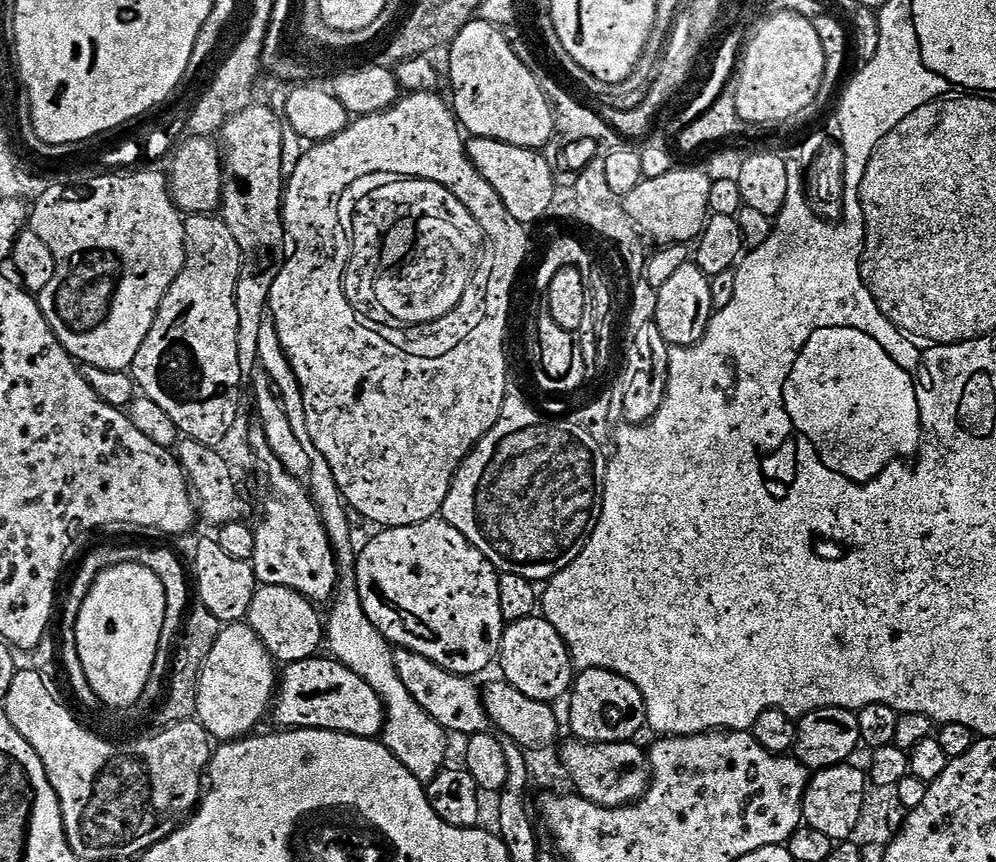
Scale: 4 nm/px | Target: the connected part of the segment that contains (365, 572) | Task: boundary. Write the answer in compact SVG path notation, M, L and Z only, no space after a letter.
M433 518L426 522L418 522L401 528L385 528L377 533L377 536L368 545L365 548L361 547L358 552L356 585L366 618L370 618L373 626L380 629L380 633L387 638L389 644L400 648L409 648L411 652L422 654L438 666L459 676L476 678L479 677L479 672L486 671L491 664L493 667L494 661L500 654L500 643L506 627L506 621L502 618L502 602L498 598L500 573L496 571L495 566L465 536L458 534L458 530L454 530L454 526L450 526L442 518Z

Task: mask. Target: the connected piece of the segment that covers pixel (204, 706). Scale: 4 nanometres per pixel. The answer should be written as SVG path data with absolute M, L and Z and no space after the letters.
M244 622L221 627L218 638L200 669L195 691L196 716L209 737L220 742L241 739L255 733L256 723L263 716L269 715L277 687L277 665L252 628Z

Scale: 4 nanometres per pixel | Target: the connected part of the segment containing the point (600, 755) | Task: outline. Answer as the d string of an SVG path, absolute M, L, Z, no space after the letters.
M575 738L569 741L565 748L559 749L559 757L579 795L604 808L622 808L647 792L652 782L652 766L648 762L648 752L640 749L639 743L590 744Z

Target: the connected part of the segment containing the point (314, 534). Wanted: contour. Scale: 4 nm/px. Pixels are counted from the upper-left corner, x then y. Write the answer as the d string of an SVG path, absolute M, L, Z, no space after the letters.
M253 426L248 432L248 444L256 455L256 464L268 483L268 497L252 536L252 556L250 563L257 581L270 586L286 586L302 594L317 606L327 605L333 599L338 569L336 553L328 541L328 532L320 521L320 509L312 497L304 480L296 480L286 472L278 458L271 453L266 434L260 426Z

